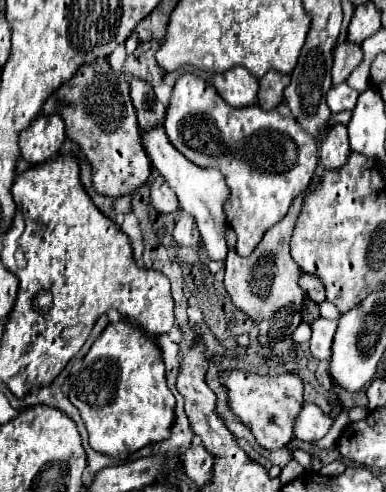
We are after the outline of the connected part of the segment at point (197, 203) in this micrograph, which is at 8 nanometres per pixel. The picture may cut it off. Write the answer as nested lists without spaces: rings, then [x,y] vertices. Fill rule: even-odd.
[[[157,124],[157,128],[145,130],[141,134],[141,146],[143,146],[151,166],[165,178],[165,182],[177,194],[177,200],[179,200],[181,208],[195,216],[195,224],[201,232],[201,238],[203,238],[205,246],[207,246],[209,258],[211,260],[225,260],[225,256],[227,256],[227,244],[225,244],[227,218],[225,218],[223,204],[229,196],[229,188],[225,186],[225,180],[223,180],[221,172],[197,168],[193,162],[189,162],[181,152],[177,152],[177,148],[173,148],[173,144],[169,144],[169,138],[165,136],[163,124]]]

